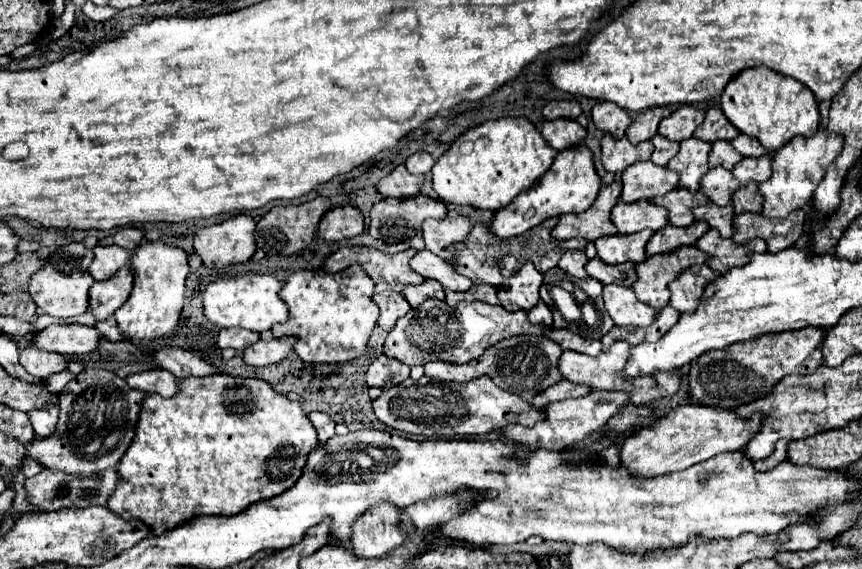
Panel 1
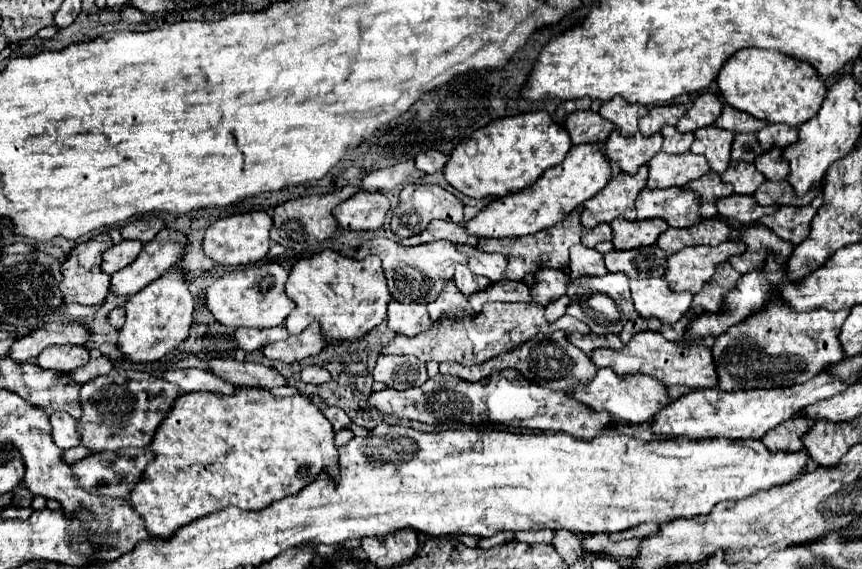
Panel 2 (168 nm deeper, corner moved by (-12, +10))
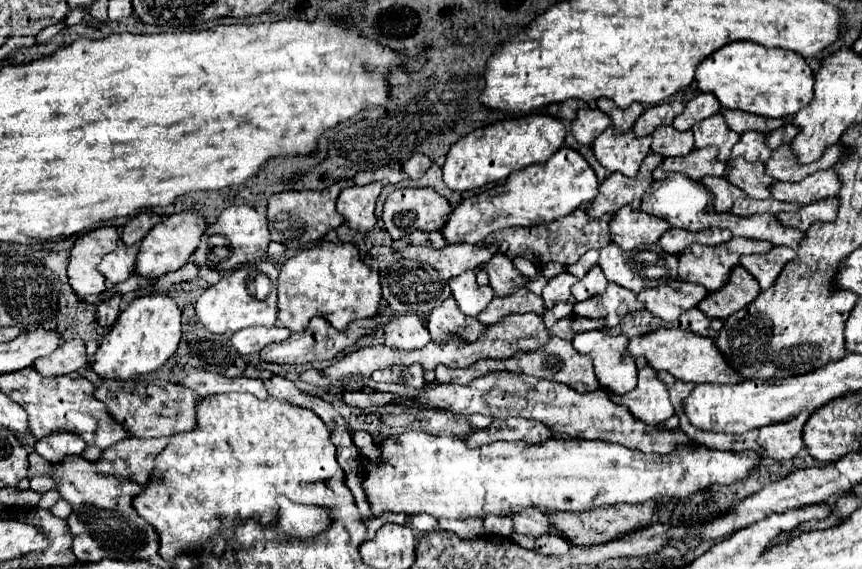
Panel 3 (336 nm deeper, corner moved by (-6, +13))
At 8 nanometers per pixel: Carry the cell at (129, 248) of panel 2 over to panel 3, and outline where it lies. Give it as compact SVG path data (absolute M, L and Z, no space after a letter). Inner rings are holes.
M128 246L128 248L116 248L114 252L106 254L102 258L98 270L106 276L108 282L120 284L134 276L136 272L136 256L138 256L138 246Z

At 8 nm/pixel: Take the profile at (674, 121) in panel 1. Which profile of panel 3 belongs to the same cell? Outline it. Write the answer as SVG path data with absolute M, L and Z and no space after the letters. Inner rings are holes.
M698 94L696 98L692 98L688 104L686 104L686 108L684 108L684 112L674 120L674 128L676 130L680 130L680 132L686 132L686 130L690 130L696 122L700 122L700 120L704 120L704 118L708 118L708 116L714 116L714 114L718 114L720 112L720 102L714 98L714 94Z

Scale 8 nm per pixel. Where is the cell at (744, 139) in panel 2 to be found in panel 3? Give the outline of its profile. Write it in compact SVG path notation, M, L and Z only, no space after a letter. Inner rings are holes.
M746 132L732 148L732 158L736 156L742 156L748 162L766 162L772 156L772 150L768 148L766 136L762 132Z

